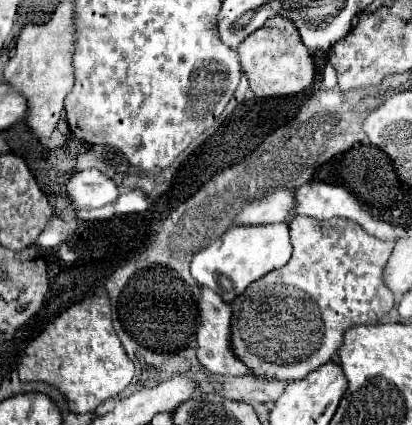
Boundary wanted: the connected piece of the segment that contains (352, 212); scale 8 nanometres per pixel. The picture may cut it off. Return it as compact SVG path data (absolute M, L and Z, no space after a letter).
M305 183L297 189L297 209L291 213L291 217L287 219L287 223L295 217L295 215L307 215L307 217L315 217L315 219L333 219L333 217L345 217L351 219L355 223L359 223L361 227L365 227L369 233L373 233L375 237L381 239L395 239L391 227L387 223L383 223L381 219L375 219L371 215L371 211L367 209L367 205L357 199L349 189L339 187L339 185L327 185L327 183Z

